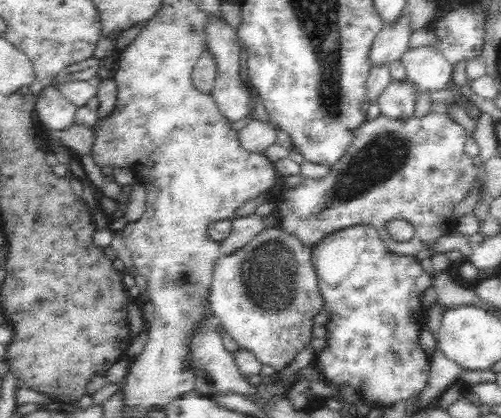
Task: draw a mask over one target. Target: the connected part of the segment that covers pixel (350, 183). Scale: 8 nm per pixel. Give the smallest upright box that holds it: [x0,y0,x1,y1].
[272,101,478,257]

